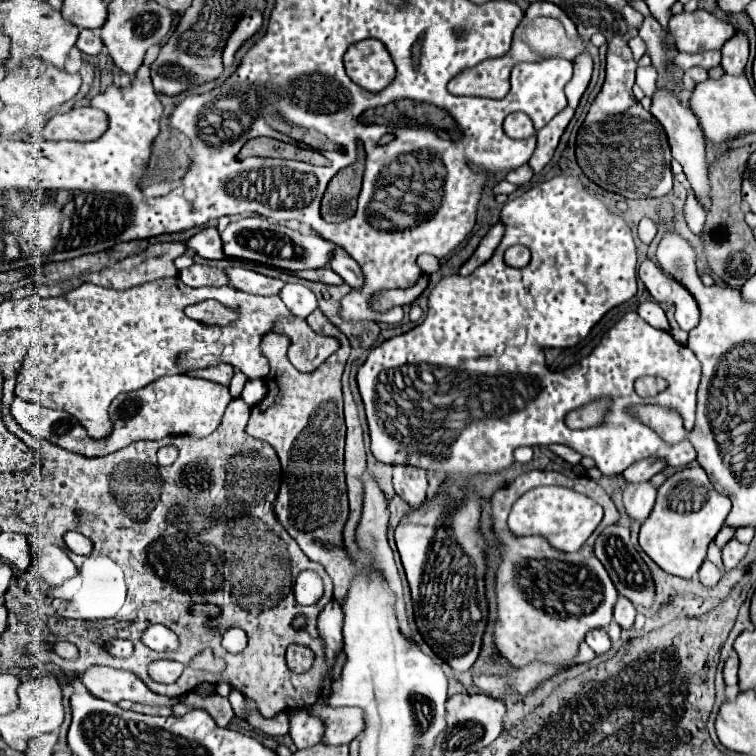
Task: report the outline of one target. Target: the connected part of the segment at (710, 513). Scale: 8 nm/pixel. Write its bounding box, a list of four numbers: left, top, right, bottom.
[639,466,731,578]

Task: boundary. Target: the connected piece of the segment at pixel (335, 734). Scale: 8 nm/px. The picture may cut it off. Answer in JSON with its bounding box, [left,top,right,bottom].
[317,708,365,744]

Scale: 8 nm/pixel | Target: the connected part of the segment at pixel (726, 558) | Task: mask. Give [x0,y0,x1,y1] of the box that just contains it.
[723,538,747,570]

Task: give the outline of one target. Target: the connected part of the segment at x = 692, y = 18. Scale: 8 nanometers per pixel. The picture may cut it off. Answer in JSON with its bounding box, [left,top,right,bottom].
[669,10,735,52]

